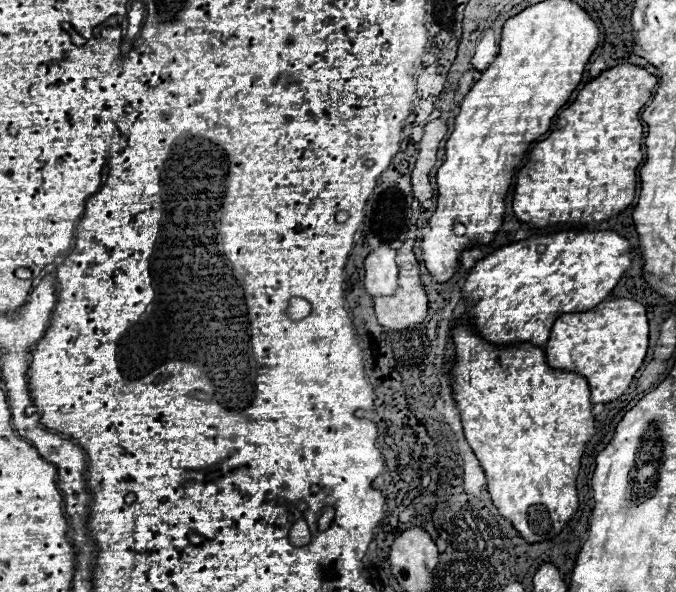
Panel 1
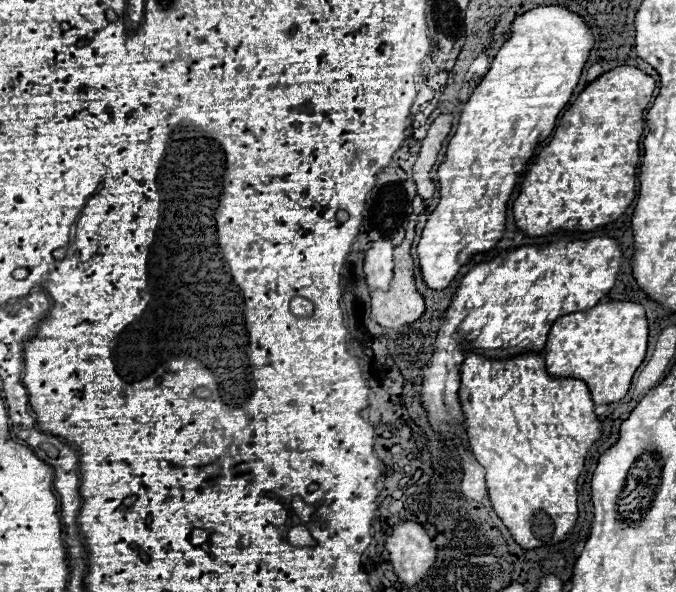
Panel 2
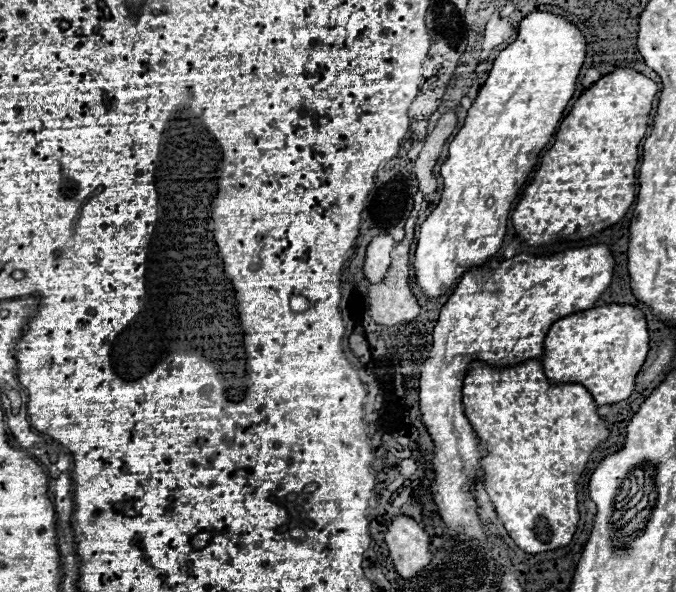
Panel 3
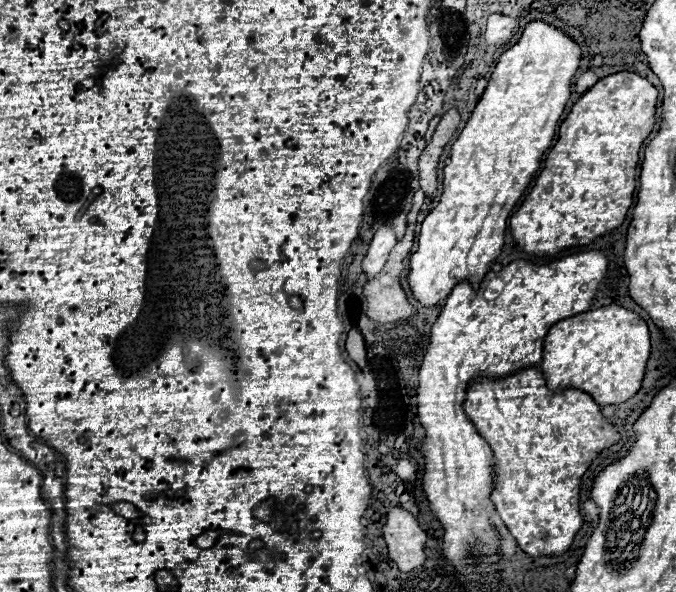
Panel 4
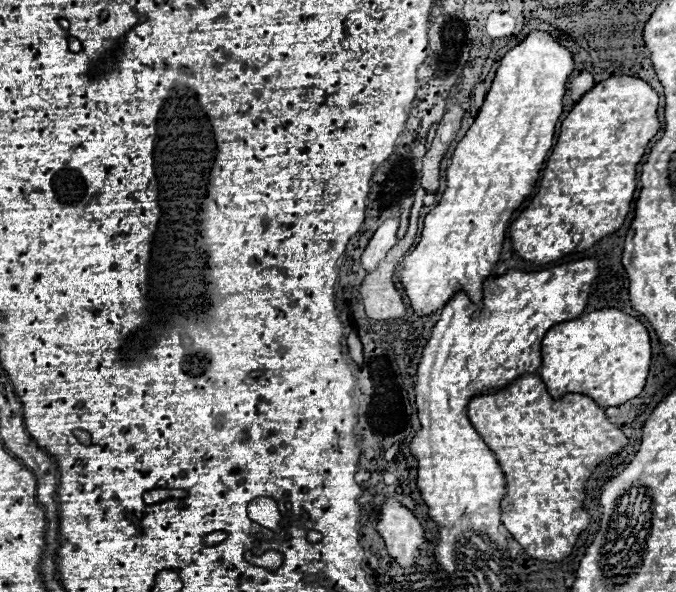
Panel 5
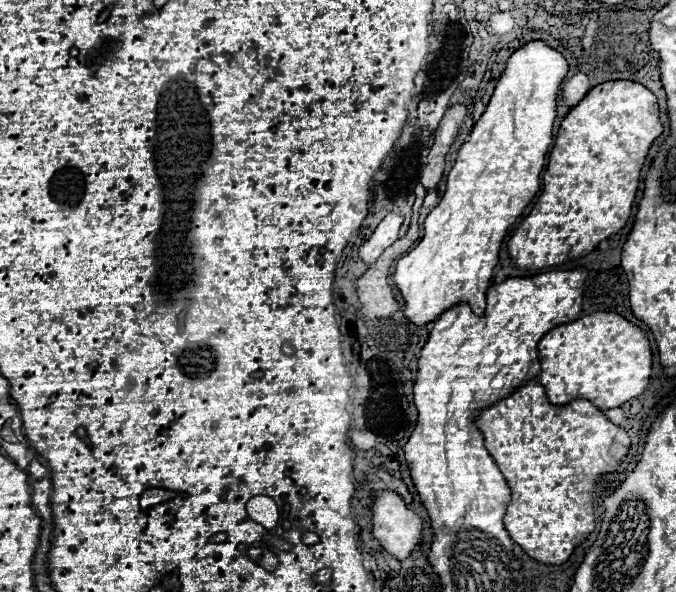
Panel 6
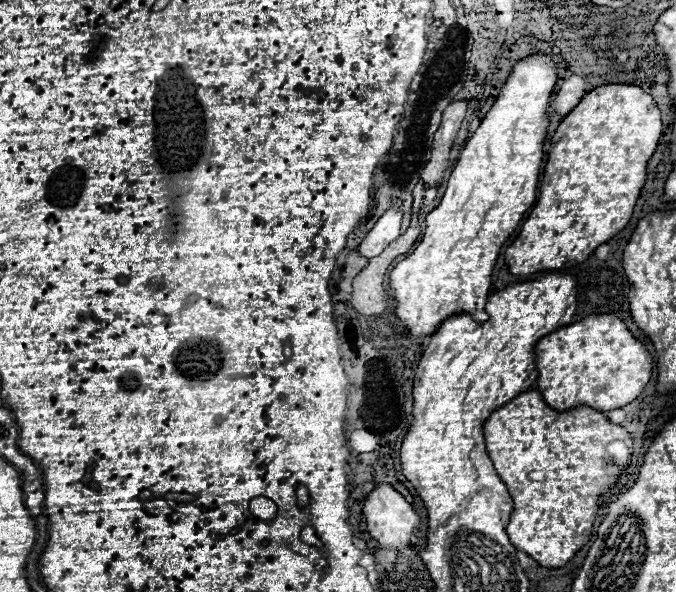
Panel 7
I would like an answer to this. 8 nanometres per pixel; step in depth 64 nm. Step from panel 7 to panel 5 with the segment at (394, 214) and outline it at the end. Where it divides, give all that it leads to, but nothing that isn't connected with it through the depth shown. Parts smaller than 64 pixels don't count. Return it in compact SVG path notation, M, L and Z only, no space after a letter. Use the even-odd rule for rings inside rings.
M388 218L380 224L380 228L374 232L374 236L370 238L366 250L362 252L362 266L370 272L378 266L378 262L386 256L386 252L398 242L396 238L396 230L398 230L398 220L396 218Z

